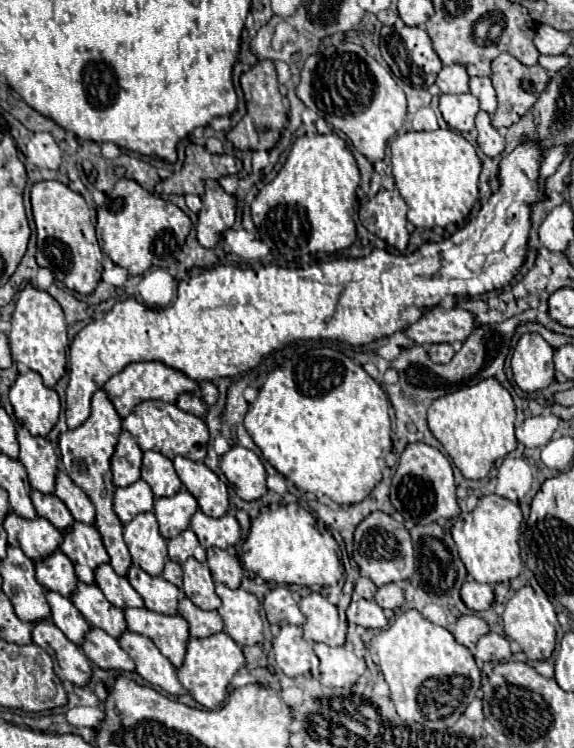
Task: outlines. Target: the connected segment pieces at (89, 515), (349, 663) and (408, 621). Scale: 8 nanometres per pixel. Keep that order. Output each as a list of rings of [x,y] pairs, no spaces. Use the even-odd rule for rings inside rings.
[[[60,470],[56,478],[56,496],[66,504],[76,522],[94,524],[94,506],[90,498],[68,478],[64,470]]]
[[[308,642],[312,646],[312,652],[314,652],[312,666],[310,666],[312,678],[320,682],[322,677],[322,684],[328,686],[328,688],[350,688],[350,686],[354,686],[356,680],[366,670],[364,660],[358,658],[346,646],[332,648],[332,646],[326,646],[326,644],[316,643],[323,642]]]
[[[418,610],[400,614],[392,626],[372,638],[372,648],[390,686],[396,712],[404,722],[446,730],[458,722],[480,688],[480,668],[470,650],[460,646],[444,626],[432,624]]]

